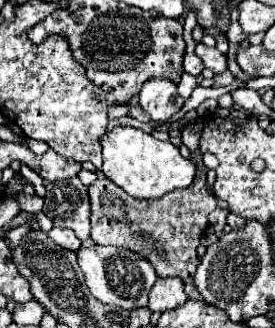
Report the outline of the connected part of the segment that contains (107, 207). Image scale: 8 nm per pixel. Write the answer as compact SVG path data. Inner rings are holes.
M197 170L193 184L185 190L169 192L157 200L137 200L127 196L111 180L99 178L89 186L91 200L91 238L99 246L117 246L141 254L155 268L157 276L177 276L185 282L185 292L191 300L203 302L201 294L193 286L193 276L199 266L197 246L201 244L201 234L209 226L207 216L217 208L217 198L207 194L205 174Z

